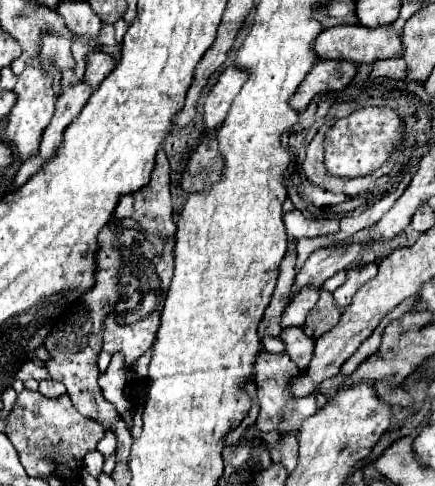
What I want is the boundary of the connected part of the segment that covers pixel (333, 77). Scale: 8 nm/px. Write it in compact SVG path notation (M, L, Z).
M317 60L317 66L313 66L313 74L301 82L297 88L297 94L293 94L293 106L297 110L305 110L311 98L319 92L327 90L343 90L355 76L357 66L351 62L339 62L339 60Z

